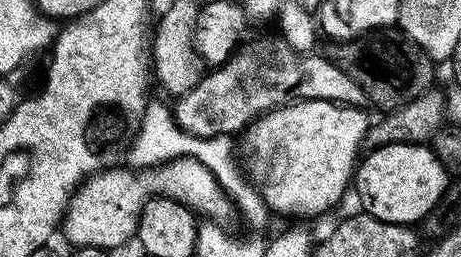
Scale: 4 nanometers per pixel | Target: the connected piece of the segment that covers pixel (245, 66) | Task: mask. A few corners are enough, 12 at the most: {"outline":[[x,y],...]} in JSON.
{"outline":[[243,42],[177,96],[197,138],[233,136],[287,103],[348,107],[363,89],[325,54]]}

